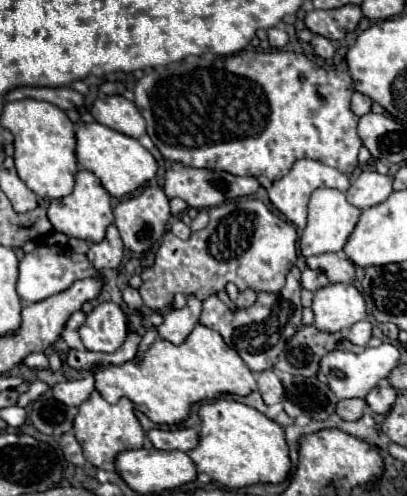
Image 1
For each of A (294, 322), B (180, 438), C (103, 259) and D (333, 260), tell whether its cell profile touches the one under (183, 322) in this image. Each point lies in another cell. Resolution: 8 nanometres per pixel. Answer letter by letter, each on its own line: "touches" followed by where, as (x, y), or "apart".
A: touches (200, 312)
B: apart
C: apart
D: apart

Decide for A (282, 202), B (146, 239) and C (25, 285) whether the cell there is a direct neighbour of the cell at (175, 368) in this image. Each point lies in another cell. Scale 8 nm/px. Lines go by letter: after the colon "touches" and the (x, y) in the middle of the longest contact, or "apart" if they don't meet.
A: apart
B: apart
C: apart

